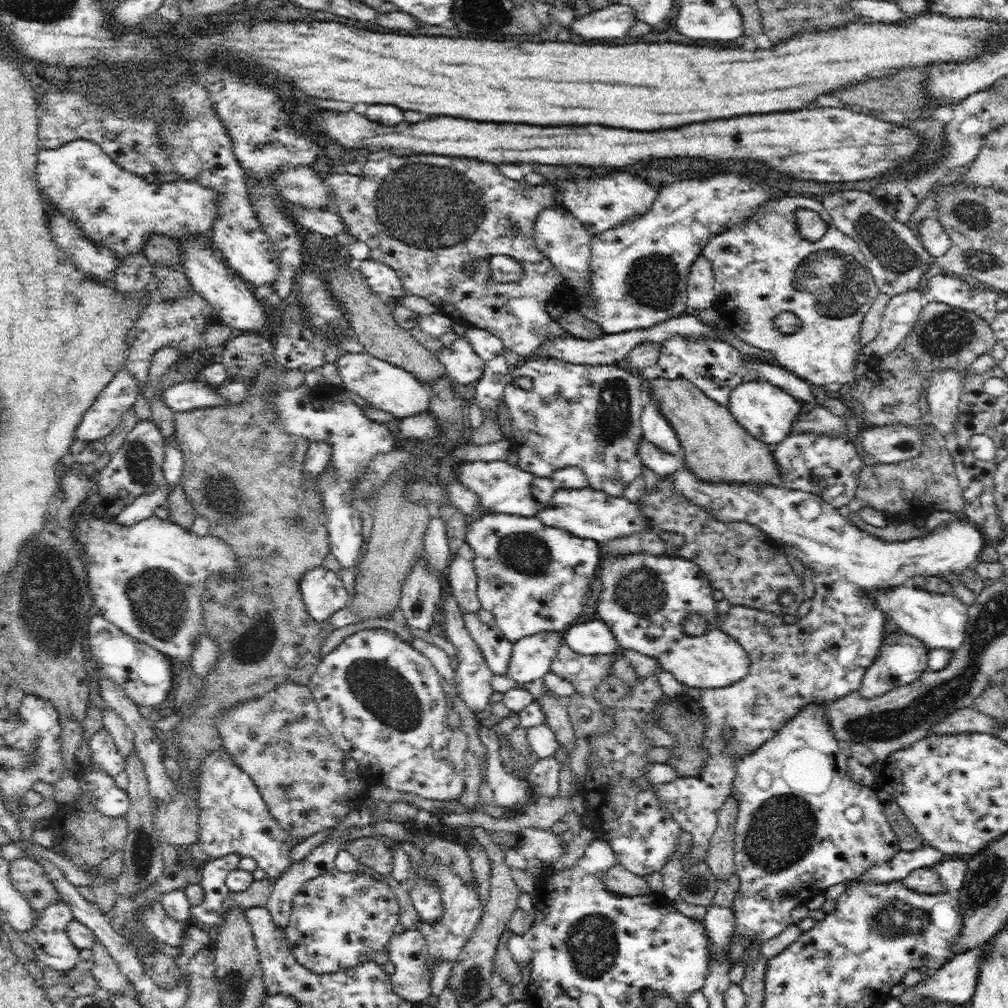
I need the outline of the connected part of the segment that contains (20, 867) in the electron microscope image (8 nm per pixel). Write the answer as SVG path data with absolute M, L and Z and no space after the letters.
M26 857L18 858L9 864L11 883L30 903L36 918L46 910L46 906L61 901L60 893L38 862Z

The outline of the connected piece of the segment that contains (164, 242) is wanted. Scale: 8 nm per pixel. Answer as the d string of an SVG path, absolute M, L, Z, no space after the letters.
M153 235L145 243L143 253L152 265L162 265L174 269L182 268L181 245L176 238Z

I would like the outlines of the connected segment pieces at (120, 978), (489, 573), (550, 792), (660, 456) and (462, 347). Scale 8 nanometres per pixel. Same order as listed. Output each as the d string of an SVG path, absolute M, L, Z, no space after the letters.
M99 941L94 942L92 951L92 974L100 986L100 992L111 992L112 995L128 995L135 997L134 985L118 969L114 959L108 954L106 947Z
M492 513L475 519L467 526L465 542L475 554L476 594L481 608L494 615L496 628L511 643L544 631L564 632L584 614L595 570L601 562L599 542L576 536L564 528L546 526L535 516L505 513Z
M554 757L537 760L527 777L533 796L555 798L560 794L560 764Z
M646 439L640 440L638 455L640 455L644 466L663 476L674 474L686 466L686 461L681 453L675 455L664 452Z
M462 336L449 347L442 347L439 359L456 384L469 385L480 381L485 371L483 358L477 355L473 346Z

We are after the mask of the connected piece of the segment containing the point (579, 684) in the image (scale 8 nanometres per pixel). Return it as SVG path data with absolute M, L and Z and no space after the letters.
M564 642L560 644L550 671L574 685L575 692L594 697L594 688L611 675L610 667L619 654L583 655L574 652Z

